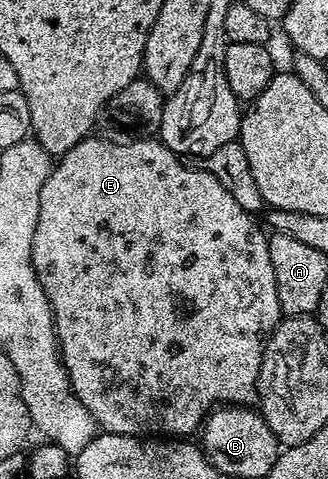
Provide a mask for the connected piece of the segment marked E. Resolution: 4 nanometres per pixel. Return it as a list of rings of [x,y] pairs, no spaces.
[[[89,137],[78,141],[65,155],[59,156],[58,162],[53,166],[52,172],[46,177],[46,185],[42,185],[42,193],[38,201],[38,225],[34,229],[34,241],[32,242],[32,264],[34,273],[50,301],[50,309],[56,326],[56,342],[60,345],[60,359],[64,362],[64,368],[68,374],[70,385],[76,396],[86,405],[90,417],[96,422],[101,432],[109,435],[135,435],[137,437],[188,437],[191,431],[199,432],[209,411],[217,405],[252,405],[257,402],[258,388],[260,386],[260,366],[264,360],[264,347],[268,344],[268,337],[276,324],[282,318],[282,312],[278,305],[278,285],[274,285],[274,265],[270,261],[270,249],[268,248],[268,235],[265,228],[256,224],[257,216],[251,211],[242,209],[226,188],[218,182],[210,172],[199,166],[187,167],[185,160],[175,155],[166,144],[161,143],[156,137],[132,137],[129,143],[115,143],[112,139],[95,139]]]

